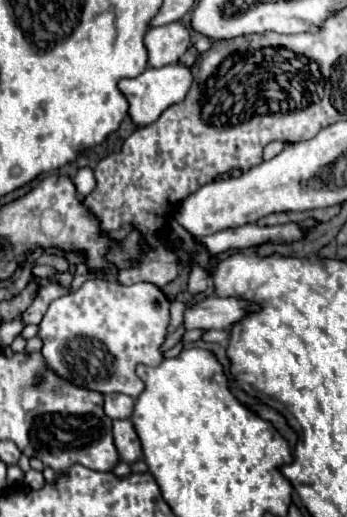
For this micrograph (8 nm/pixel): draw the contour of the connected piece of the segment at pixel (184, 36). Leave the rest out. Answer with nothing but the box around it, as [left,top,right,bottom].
[145,21,189,67]

